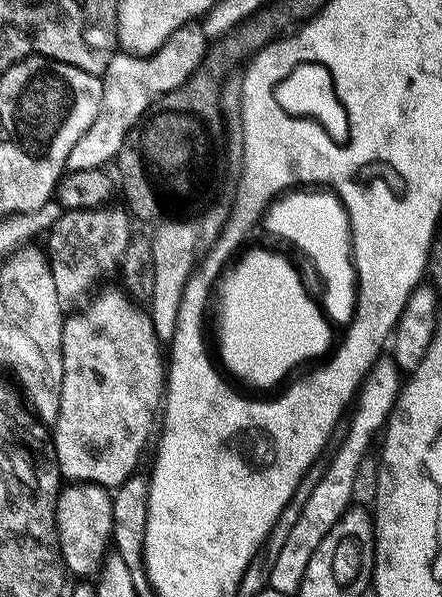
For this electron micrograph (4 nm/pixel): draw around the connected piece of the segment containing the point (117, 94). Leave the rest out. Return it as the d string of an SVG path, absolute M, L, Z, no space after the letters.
M194 23L175 31L169 42L158 53L152 53L149 57L134 57L132 53L124 51L112 57L103 78L103 107L99 111L99 119L95 119L95 123L91 123L91 131L87 131L87 135L83 135L79 143L75 143L68 172L78 173L112 166L118 155L126 152L134 127L149 112L151 106L176 89L182 89L195 75L195 71L199 71L206 56L205 30L200 24Z

